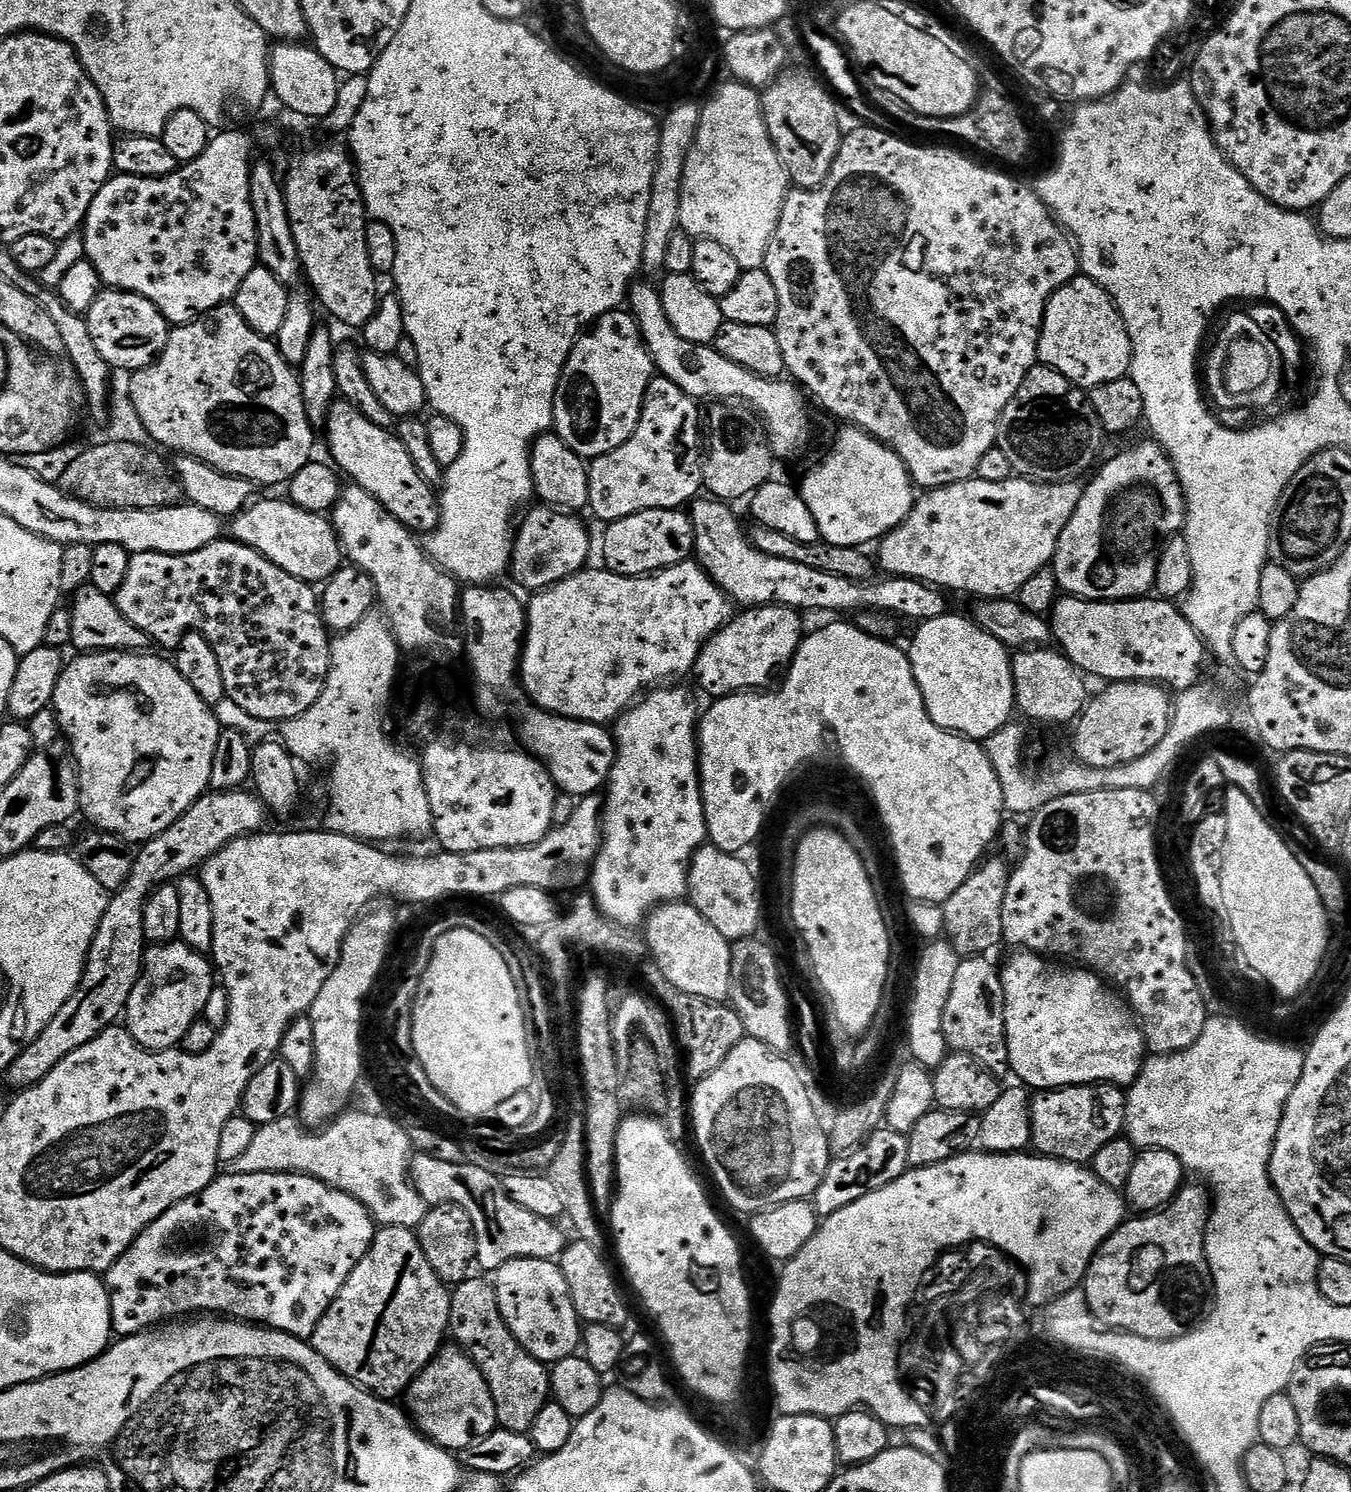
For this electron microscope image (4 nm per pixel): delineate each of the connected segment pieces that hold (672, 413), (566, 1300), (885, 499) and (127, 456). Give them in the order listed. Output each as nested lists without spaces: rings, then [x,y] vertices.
[[[657,375],[646,392],[644,409],[631,438],[618,450],[605,456],[597,456],[588,464],[590,512],[604,520],[603,522],[611,522],[630,518],[630,514],[646,510],[680,510],[691,505],[701,495],[702,485],[706,480],[702,456],[700,460],[700,408],[701,405],[687,396],[681,388],[674,386],[674,382]]]
[[[511,1260],[494,1273],[494,1283],[498,1294],[498,1310],[502,1310],[502,1318],[506,1326],[510,1326],[510,1334],[518,1338],[518,1342],[533,1358],[545,1366],[551,1366],[562,1362],[562,1358],[577,1355],[582,1344],[582,1321],[574,1310],[570,1286],[566,1286],[566,1278],[556,1260]]]
[[[855,426],[841,428],[844,429],[837,434],[832,449],[821,458],[820,464],[814,465],[805,474],[804,485],[799,485],[798,491],[806,506],[810,506],[814,522],[818,522],[820,539],[823,543],[863,549],[868,546],[864,544],[870,543],[871,540],[873,542],[883,540],[912,513],[918,492],[912,483],[912,473],[908,471],[908,467],[894,449]]]
[[[103,442],[97,448],[85,447],[80,456],[74,460],[63,474],[58,487],[71,497],[79,497],[81,500],[100,508],[138,508],[142,511],[152,509],[174,507],[181,503],[184,496],[184,486],[180,483],[173,465],[167,464],[159,451],[151,447],[143,448],[138,445],[130,445],[128,442]]]

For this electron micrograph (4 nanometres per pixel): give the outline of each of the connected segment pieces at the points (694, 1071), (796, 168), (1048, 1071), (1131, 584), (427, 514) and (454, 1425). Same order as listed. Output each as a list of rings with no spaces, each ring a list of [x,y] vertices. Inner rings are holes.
[[[673,991],[671,995],[668,1008],[672,1011],[670,1020],[674,1025],[675,1041],[682,1053],[683,1063],[688,1063],[687,1079],[698,1082],[714,1074],[714,1070],[718,1070],[718,1066],[726,1062],[730,1050],[734,1050],[734,1046],[746,1039],[744,1023],[736,1009],[727,1003],[715,1004],[706,998],[694,998],[694,994],[685,992]]]
[[[790,72],[763,89],[760,105],[766,130],[789,181],[798,188],[820,188],[830,174],[830,166],[834,166],[842,139],[837,101],[819,79],[804,72]]]
[[[1023,950],[1012,955],[1016,956],[1010,957],[1000,968],[1000,981],[1004,991],[1008,1063],[1014,1076],[1016,1072],[1017,1078],[1020,1079],[1017,1081],[1032,1090],[1074,1088],[1093,1084],[1131,1086],[1144,1068],[1146,1041],[1123,995],[1109,987],[1097,973],[1083,966],[1049,962],[1043,955]]]
[[[1155,442],[1136,444],[1133,448],[1128,448],[1125,452],[1118,453],[1100,473],[1098,472],[1091,477],[1093,480],[1086,484],[1082,498],[1078,502],[1070,522],[1066,522],[1066,530],[1062,530],[1062,538],[1058,538],[1058,546],[1052,556],[1050,567],[1056,576],[1057,586],[1061,593],[1080,596],[1084,600],[1139,600],[1147,597],[1156,587],[1156,562],[1158,553],[1162,548],[1160,539],[1163,536],[1166,536],[1165,538],[1171,537],[1171,532],[1179,533],[1186,523],[1188,505],[1184,502],[1184,488],[1180,485],[1180,479],[1170,462],[1170,458],[1164,453],[1164,449]]]
[[[340,398],[330,410],[326,435],[328,435],[328,448],[332,451],[331,463],[345,477],[350,476],[353,479],[351,481],[357,487],[366,490],[366,494],[373,496],[393,518],[402,522],[405,528],[416,534],[427,534],[438,527],[440,505],[437,493],[432,493],[431,486],[424,481],[425,473],[415,464],[414,458],[407,453],[406,446],[403,445],[395,431],[382,426],[374,426],[374,422],[370,422],[370,418],[366,418],[353,404],[347,404],[343,398]]]
[[[459,1346],[441,1348],[440,1353],[408,1387],[406,1399],[406,1411],[417,1429],[433,1444],[447,1448],[453,1454],[459,1454],[474,1441],[486,1438],[486,1434],[498,1426],[488,1380],[478,1370],[471,1355]]]

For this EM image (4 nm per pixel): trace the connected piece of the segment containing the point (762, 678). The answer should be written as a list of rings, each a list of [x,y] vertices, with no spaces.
[[[769,604],[767,606],[757,606],[749,608],[743,613],[745,616],[737,615],[729,624],[724,625],[716,635],[708,640],[707,644],[696,659],[694,677],[700,683],[700,688],[704,692],[709,692],[709,697],[719,698],[733,694],[744,694],[749,690],[760,690],[772,680],[772,675],[776,671],[791,664],[796,656],[796,651],[801,640],[806,635],[806,627],[800,619],[801,613],[795,608],[783,608],[781,604]]]

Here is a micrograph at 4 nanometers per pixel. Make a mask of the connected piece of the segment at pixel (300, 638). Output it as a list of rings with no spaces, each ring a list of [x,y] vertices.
[[[221,538],[196,553],[131,554],[130,570],[126,570],[126,582],[122,582],[122,586],[116,591],[114,599],[118,610],[122,610],[122,614],[126,614],[126,618],[130,622],[134,622],[134,626],[138,626],[138,630],[146,633],[149,641],[156,643],[157,640],[162,647],[168,648],[168,650],[176,649],[182,642],[182,638],[186,638],[188,632],[202,634],[202,638],[206,638],[206,642],[210,642],[210,646],[214,646],[214,654],[218,654],[218,667],[222,670],[223,680],[226,681],[226,697],[242,710],[246,710],[246,714],[250,714],[254,718],[273,722],[283,722],[298,718],[302,714],[306,714],[306,710],[310,710],[310,706],[314,706],[314,702],[318,702],[318,698],[326,686],[326,678],[330,670],[330,662],[332,661],[332,645],[330,643],[330,633],[324,626],[322,604],[318,599],[317,589],[304,580],[299,580],[290,574],[286,574],[286,570],[274,566],[274,562],[270,562],[262,554],[258,554],[258,550],[254,550],[245,544],[240,544],[237,540]]]

